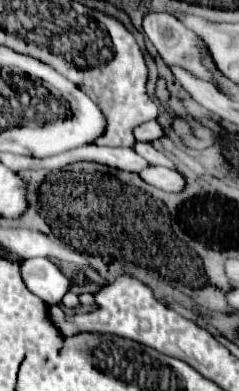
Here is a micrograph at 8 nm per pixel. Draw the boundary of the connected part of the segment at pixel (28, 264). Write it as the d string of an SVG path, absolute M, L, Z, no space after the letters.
M22 258L16 262L32 294L42 298L44 302L60 304L70 286L70 280L56 268L56 264L52 264L48 258Z

